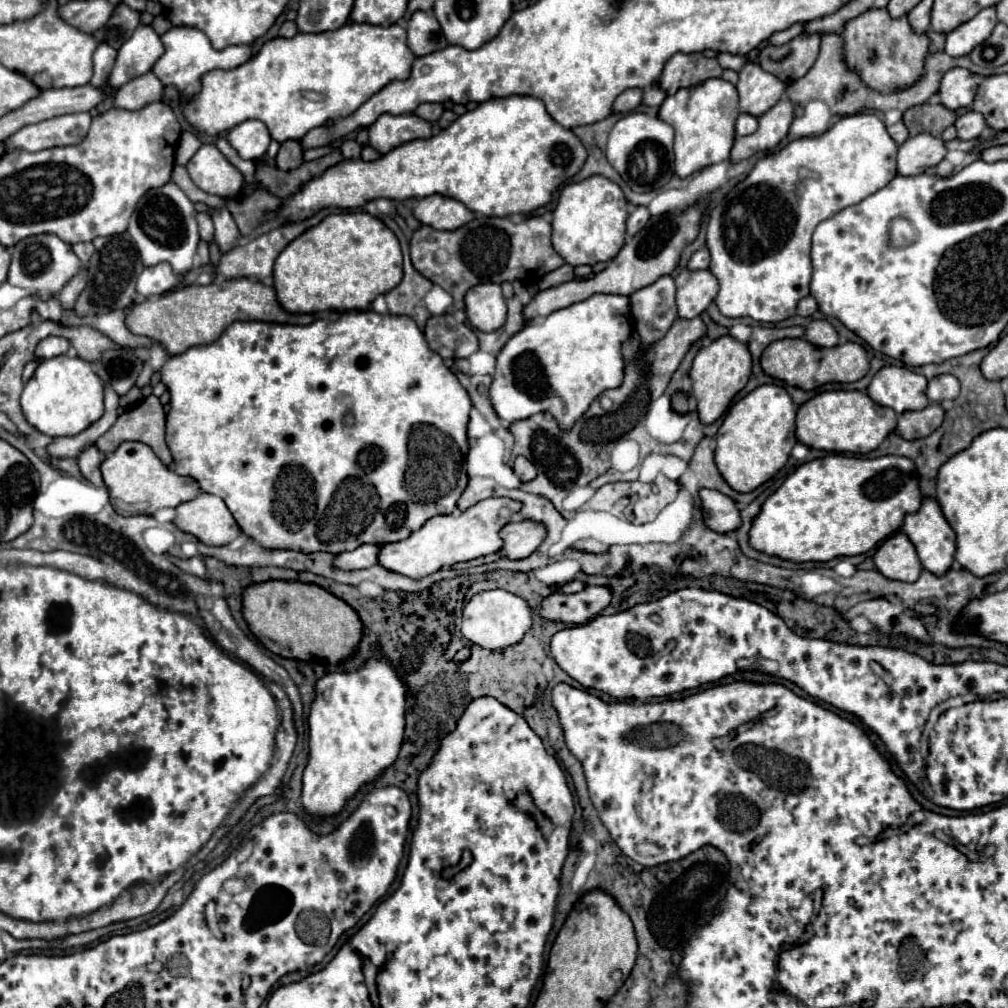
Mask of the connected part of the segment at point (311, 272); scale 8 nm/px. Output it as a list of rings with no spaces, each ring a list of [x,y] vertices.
[[[367,212],[329,214],[321,224],[297,236],[273,268],[275,292],[287,312],[365,310],[377,294],[393,290],[403,278],[399,240]]]

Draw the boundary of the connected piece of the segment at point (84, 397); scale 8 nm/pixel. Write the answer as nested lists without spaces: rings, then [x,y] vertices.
[[[57,356],[49,360],[41,360],[37,366],[33,378],[25,384],[25,390],[21,394],[21,408],[25,420],[37,428],[39,432],[57,438],[57,436],[75,436],[89,428],[93,422],[97,422],[103,416],[103,384],[99,376],[91,370],[91,364],[81,360],[81,358],[67,358],[67,356]]]

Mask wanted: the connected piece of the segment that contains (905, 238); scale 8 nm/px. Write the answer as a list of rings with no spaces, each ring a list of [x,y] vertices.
[[[897,218],[891,222],[891,242],[895,246],[905,246],[905,244],[911,244],[913,240],[915,240],[915,230],[911,222],[903,218]]]

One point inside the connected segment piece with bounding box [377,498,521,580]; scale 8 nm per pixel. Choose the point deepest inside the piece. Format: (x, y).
(444, 540)

